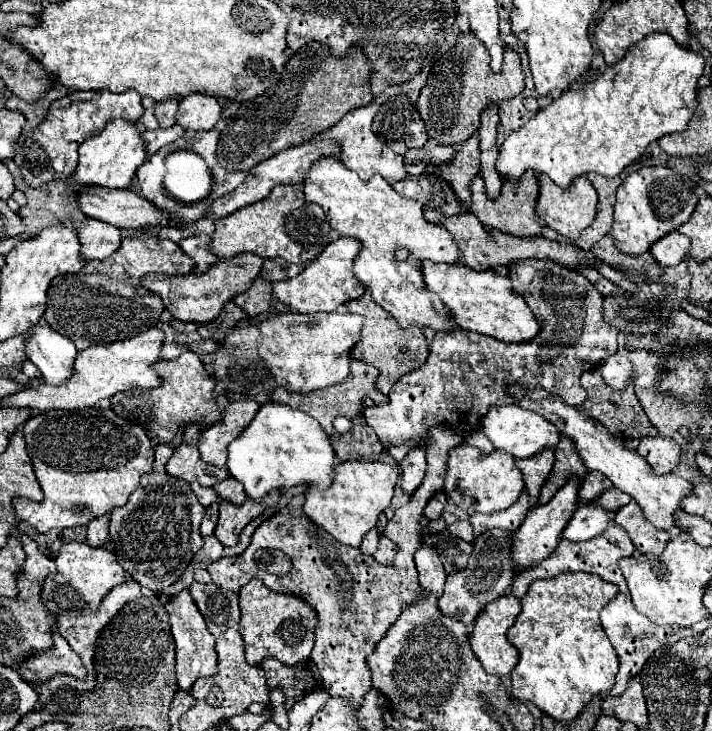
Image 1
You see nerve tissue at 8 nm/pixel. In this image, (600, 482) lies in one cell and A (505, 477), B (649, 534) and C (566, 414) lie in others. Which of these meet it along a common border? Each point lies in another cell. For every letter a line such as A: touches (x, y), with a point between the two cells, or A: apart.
A: apart
B: apart
C: touches (603, 474)

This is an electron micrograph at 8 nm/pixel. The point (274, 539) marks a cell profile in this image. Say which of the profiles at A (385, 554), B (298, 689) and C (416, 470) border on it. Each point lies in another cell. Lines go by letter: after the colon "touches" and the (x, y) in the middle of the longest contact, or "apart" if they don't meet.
A: touches (395, 552)
B: touches (317, 671)
C: touches (424, 473)

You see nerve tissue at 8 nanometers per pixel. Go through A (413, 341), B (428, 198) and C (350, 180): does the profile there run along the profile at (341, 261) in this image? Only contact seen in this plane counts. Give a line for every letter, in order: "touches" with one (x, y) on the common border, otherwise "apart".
A: touches (353, 300)
B: apart
C: touches (356, 258)

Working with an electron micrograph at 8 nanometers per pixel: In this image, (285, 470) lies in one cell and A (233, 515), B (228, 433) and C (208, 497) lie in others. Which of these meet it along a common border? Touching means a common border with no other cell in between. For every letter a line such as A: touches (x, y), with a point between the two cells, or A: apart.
A: touches (265, 496)
B: touches (238, 436)
C: apart

